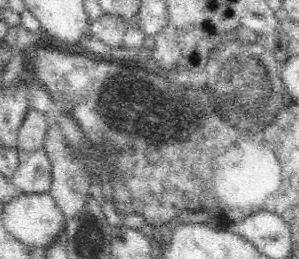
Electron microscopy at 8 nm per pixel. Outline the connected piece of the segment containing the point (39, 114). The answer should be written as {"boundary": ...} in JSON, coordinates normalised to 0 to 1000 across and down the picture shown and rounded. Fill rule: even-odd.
{"boundary":[[[97,417],[64,498],[54,571],[100,587],[147,568],[157,463],[157,436]]]}

